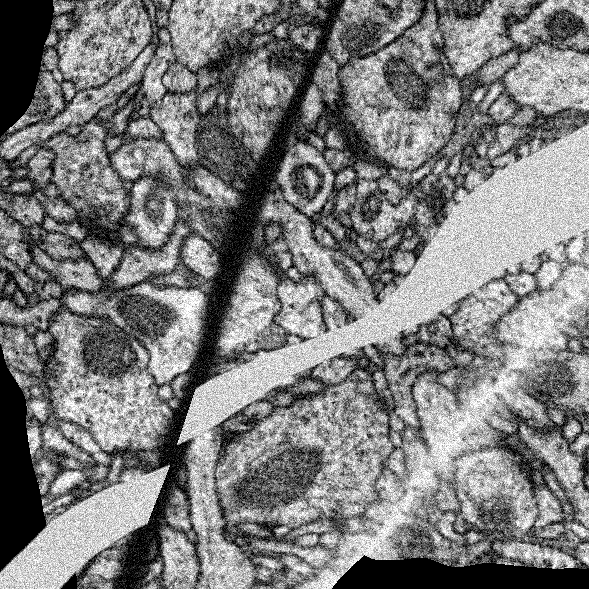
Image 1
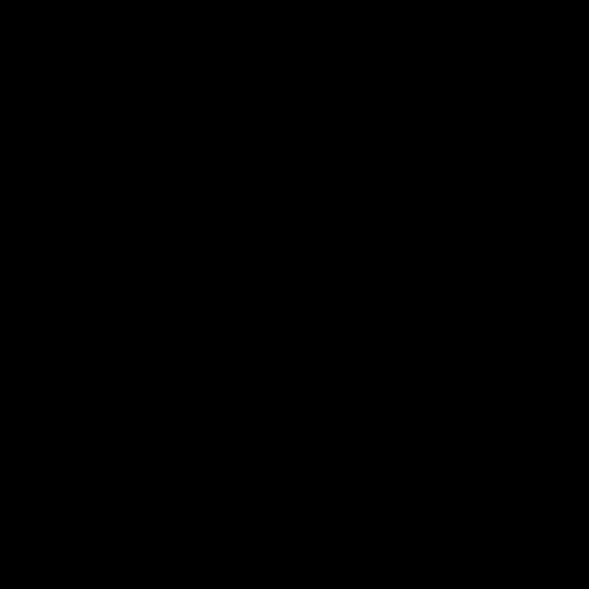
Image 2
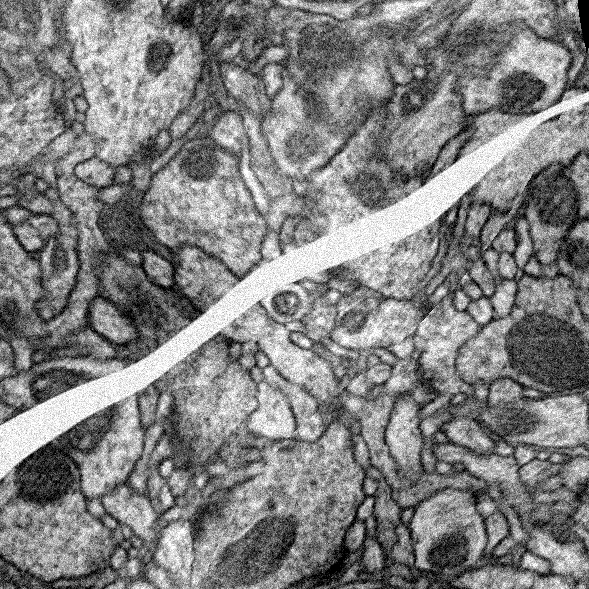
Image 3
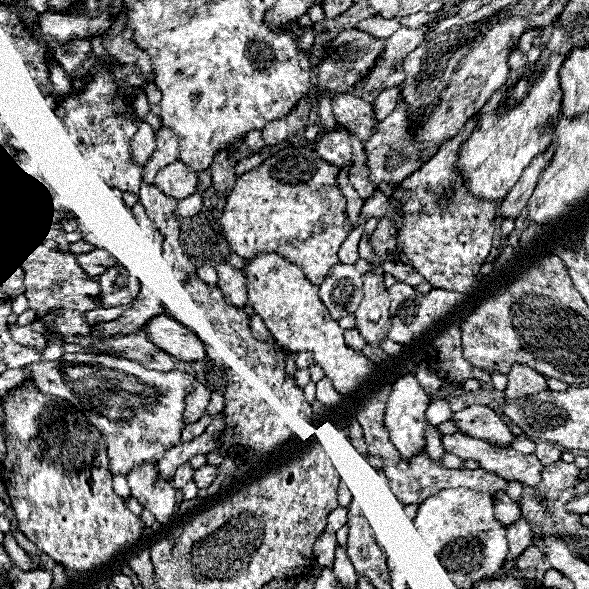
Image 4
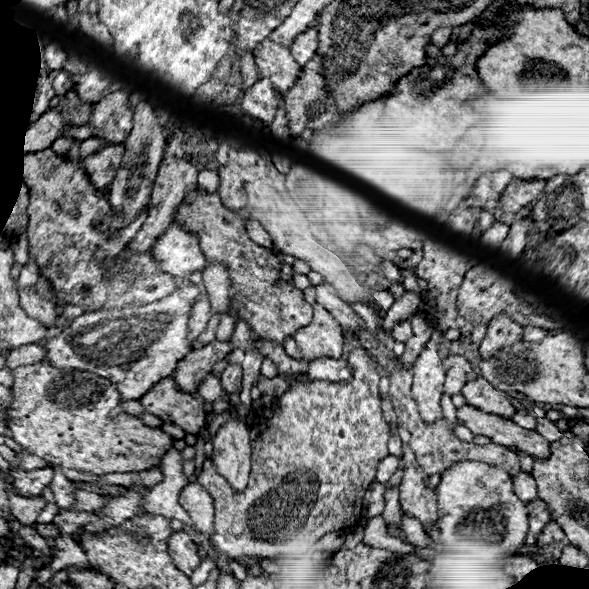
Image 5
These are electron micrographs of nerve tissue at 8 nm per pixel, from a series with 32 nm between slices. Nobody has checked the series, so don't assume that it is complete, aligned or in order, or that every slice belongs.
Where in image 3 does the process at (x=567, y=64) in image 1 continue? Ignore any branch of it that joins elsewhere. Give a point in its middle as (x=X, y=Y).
(x=513, y=163)

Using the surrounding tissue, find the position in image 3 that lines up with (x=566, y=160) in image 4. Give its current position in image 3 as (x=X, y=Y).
(x=480, y=136)

